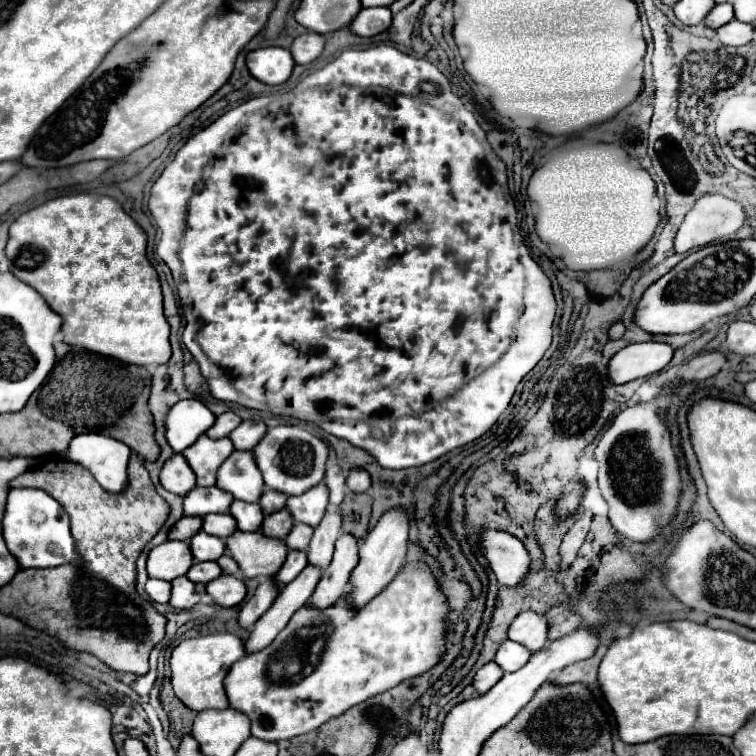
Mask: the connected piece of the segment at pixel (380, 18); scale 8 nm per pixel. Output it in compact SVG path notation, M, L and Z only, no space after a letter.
M383 6L381 8L363 8L347 28L361 38L369 38L369 36L375 36L375 34L387 30L391 20L393 20L393 14L389 8L383 8Z

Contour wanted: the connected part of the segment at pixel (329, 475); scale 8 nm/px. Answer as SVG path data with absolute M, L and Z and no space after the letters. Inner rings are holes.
M337 464L327 466L323 482L329 488L329 504L339 506L343 502L343 496L345 496L345 472Z

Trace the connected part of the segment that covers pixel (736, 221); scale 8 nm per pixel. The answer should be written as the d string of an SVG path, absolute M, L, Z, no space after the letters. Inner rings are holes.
M705 194L695 202L693 210L687 212L683 224L677 230L675 236L675 252L689 252L693 248L701 248L703 244L711 244L717 240L731 238L741 226L745 224L745 210L739 202L723 196L723 194Z

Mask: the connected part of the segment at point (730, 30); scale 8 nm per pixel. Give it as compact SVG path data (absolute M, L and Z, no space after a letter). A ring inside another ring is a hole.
M731 20L731 22L727 22L727 26L721 26L719 30L715 30L715 36L717 36L717 40L721 44L743 46L743 44L747 44L747 42L753 40L755 30L753 30L753 24Z

